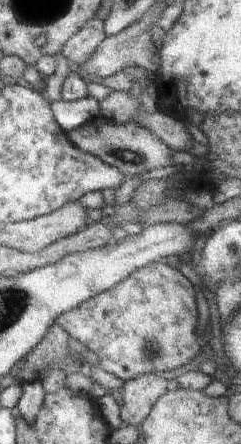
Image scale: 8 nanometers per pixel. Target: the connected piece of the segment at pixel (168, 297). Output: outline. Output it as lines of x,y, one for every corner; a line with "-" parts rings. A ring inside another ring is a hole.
153,261
134,270
125,281
110,288
109,291
99,293
77,308
64,313
56,322
72,338
79,340
81,344
97,354
100,366
105,372
128,381
147,373
173,370
187,364
193,358
199,358
203,352
197,348
193,335
197,315
195,289
191,281
183,275
181,270
159,261

